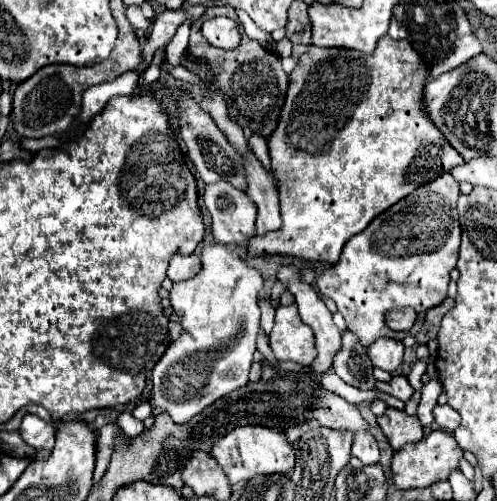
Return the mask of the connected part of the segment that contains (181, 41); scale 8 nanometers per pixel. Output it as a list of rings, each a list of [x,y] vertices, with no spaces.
[[[191,21],[180,25],[175,34],[176,38],[173,37],[166,47],[167,61],[174,67],[181,64],[181,56],[188,47],[191,25]]]

